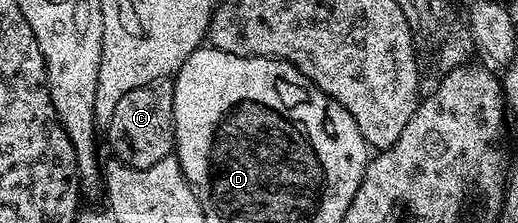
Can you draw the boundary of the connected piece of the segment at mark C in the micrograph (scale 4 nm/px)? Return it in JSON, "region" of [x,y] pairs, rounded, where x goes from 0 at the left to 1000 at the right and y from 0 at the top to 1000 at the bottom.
{"region":[[[305,350],[301,368],[257,395],[226,448],[218,520],[203,552],[207,637],[224,713],[266,762],[295,753],[303,717],[332,704],[338,668],[338,543],[334,538],[334,413],[338,377],[330,350]]]}

